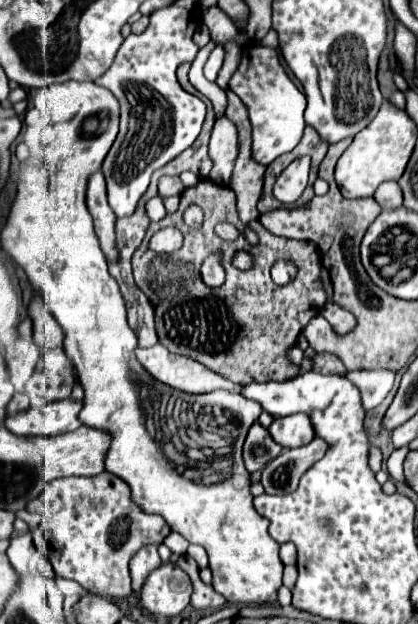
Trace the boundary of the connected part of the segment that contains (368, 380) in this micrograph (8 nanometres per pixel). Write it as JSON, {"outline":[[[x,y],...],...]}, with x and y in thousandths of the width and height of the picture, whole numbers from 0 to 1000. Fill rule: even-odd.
{"outline":[[[844,593],[830,599],[844,615],[864,625],[864,641],[873,657],[892,657],[916,644],[916,638],[931,631],[940,609],[945,609],[945,593]]]}

